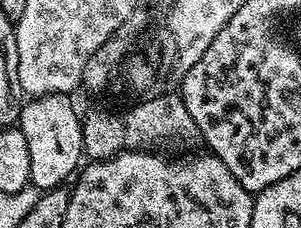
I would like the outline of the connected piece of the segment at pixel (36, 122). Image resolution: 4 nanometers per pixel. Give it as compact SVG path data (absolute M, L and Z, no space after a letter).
M63 94L36 96L28 100L28 103L26 101L23 103L18 115L18 129L22 132L22 136L26 136L26 148L30 148L30 182L40 192L63 187L64 181L68 177L71 179L81 165L80 158L82 159L82 155L85 153L82 118L80 114L76 115L76 110L72 107L72 100L71 97Z

